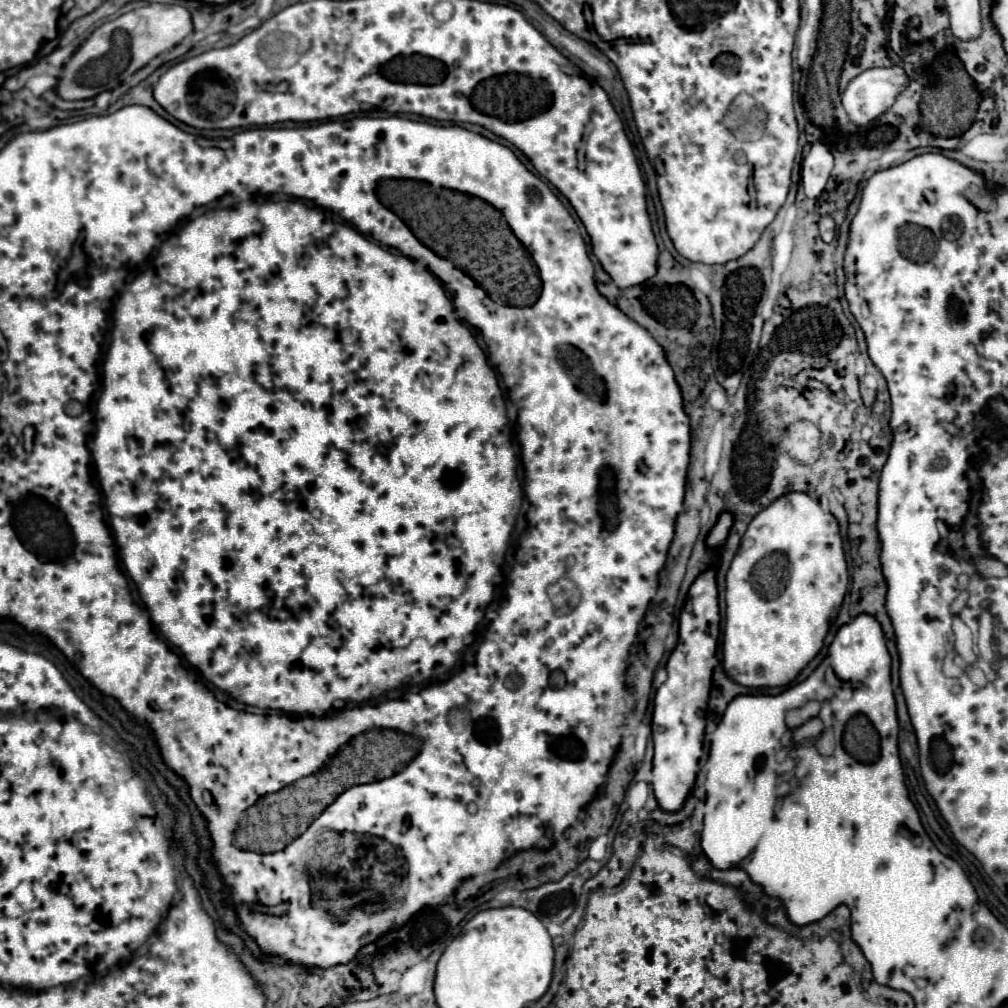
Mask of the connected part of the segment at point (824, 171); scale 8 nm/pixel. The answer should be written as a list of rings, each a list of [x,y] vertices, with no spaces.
[[[823,138],[817,140],[811,146],[809,154],[805,156],[803,170],[801,170],[803,188],[809,198],[817,198],[823,192],[823,188],[833,172],[833,166],[835,166],[835,156],[833,156],[831,148],[823,146]]]

